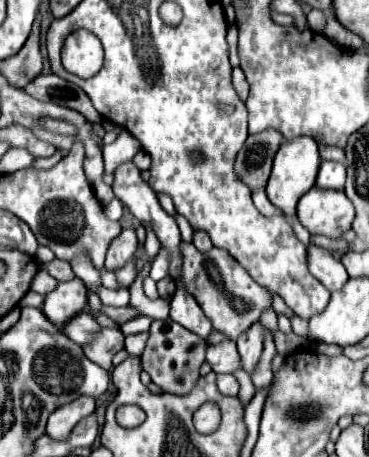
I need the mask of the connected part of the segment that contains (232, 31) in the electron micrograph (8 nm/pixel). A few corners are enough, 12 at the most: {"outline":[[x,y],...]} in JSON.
{"outline":[[229,25],[227,43],[229,43],[229,59],[233,67],[239,67],[237,55],[237,25]]}

